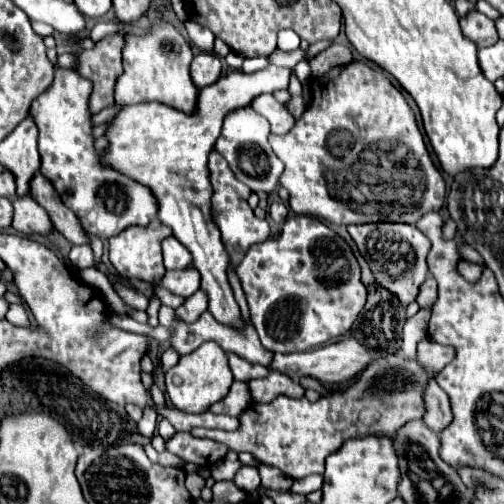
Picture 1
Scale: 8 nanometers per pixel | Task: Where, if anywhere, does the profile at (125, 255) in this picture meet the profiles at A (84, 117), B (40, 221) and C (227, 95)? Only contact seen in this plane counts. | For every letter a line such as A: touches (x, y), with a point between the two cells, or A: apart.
A: touches (131, 227)
B: apart
C: touches (166, 224)

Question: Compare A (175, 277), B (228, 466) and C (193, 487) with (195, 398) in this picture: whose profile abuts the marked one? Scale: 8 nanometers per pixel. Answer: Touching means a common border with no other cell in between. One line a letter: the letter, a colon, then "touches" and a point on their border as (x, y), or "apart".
A: apart
B: apart
C: apart

